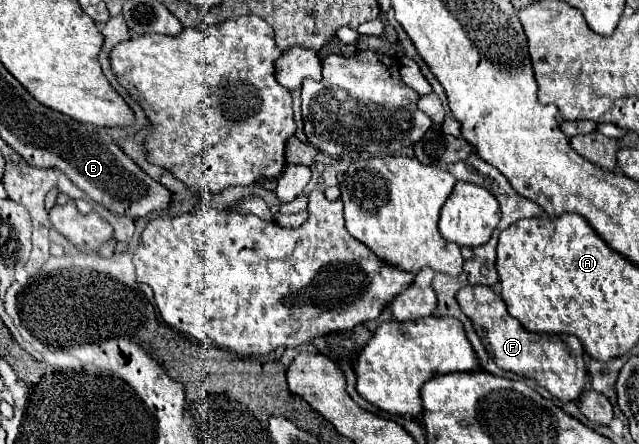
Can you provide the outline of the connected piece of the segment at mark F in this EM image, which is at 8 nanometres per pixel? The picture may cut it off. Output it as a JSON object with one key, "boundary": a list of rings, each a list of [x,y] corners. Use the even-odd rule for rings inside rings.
{"boundary":[[[467,286],[457,294],[463,314],[471,320],[475,332],[483,340],[487,352],[503,370],[533,378],[541,388],[547,388],[561,402],[575,402],[585,392],[587,364],[583,360],[583,346],[569,334],[529,334],[519,320],[509,316],[505,302],[489,286]]]}

